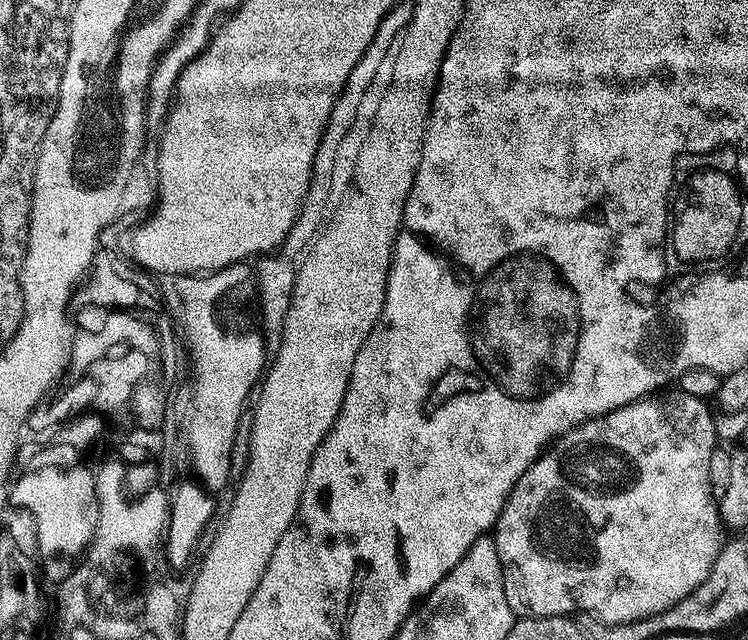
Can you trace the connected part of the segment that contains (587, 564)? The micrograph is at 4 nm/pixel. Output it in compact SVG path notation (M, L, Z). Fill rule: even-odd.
M679 390L672 391L646 396L642 400L607 412L604 416L597 416L595 420L587 420L585 424L565 432L540 459L528 467L522 478L518 478L514 490L508 495L508 501L504 503L502 514L496 520L494 539L501 561L505 565L513 564L516 567L516 576L520 579L520 588L524 591L525 602L528 603L527 611L531 615L591 614L605 624L625 624L670 610L670 606L682 602L686 594L690 594L698 586L702 586L702 582L706 582L716 561L716 555L722 547L720 509L710 486L710 454L718 446L716 424L712 421L712 412L707 408L709 405L705 401Z

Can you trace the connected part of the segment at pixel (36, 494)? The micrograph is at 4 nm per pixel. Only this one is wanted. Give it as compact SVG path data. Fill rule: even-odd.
M91 467L85 472L68 472L68 476L60 476L60 472L36 472L36 476L28 476L16 485L16 496L12 500L17 509L25 508L36 523L36 544L44 556L76 556L87 549L98 522L99 502L95 494L95 478Z

